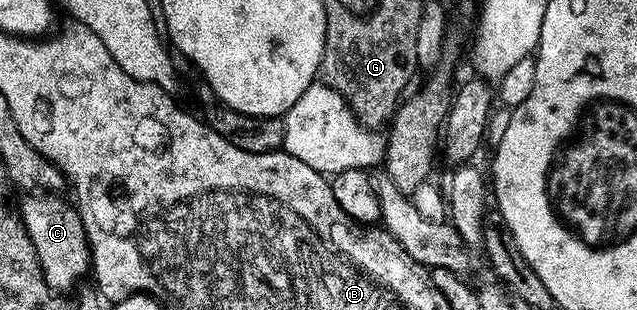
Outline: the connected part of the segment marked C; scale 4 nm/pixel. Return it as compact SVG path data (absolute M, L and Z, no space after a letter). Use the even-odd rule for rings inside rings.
M28 194L23 197L24 212L22 223L28 232L30 242L38 254L38 262L44 271L49 286L57 290L72 288L90 272L88 236L84 233L84 223L79 211L56 194Z

